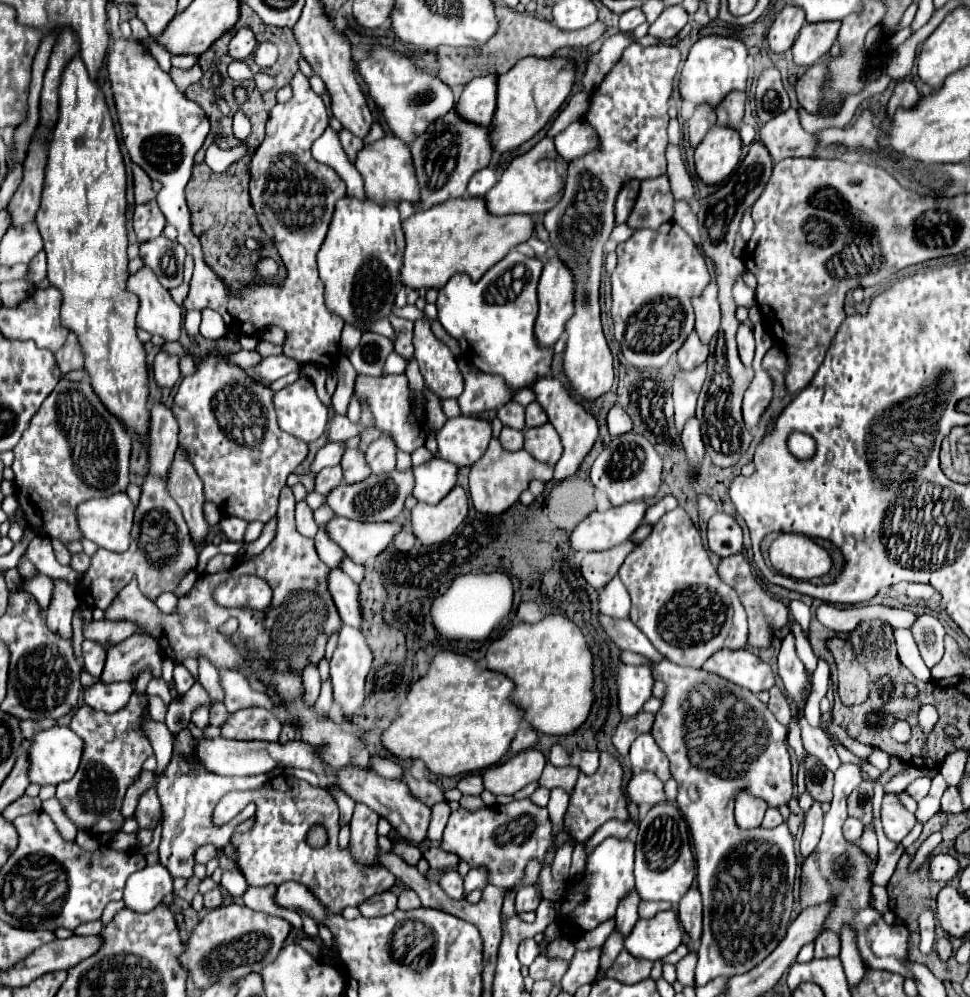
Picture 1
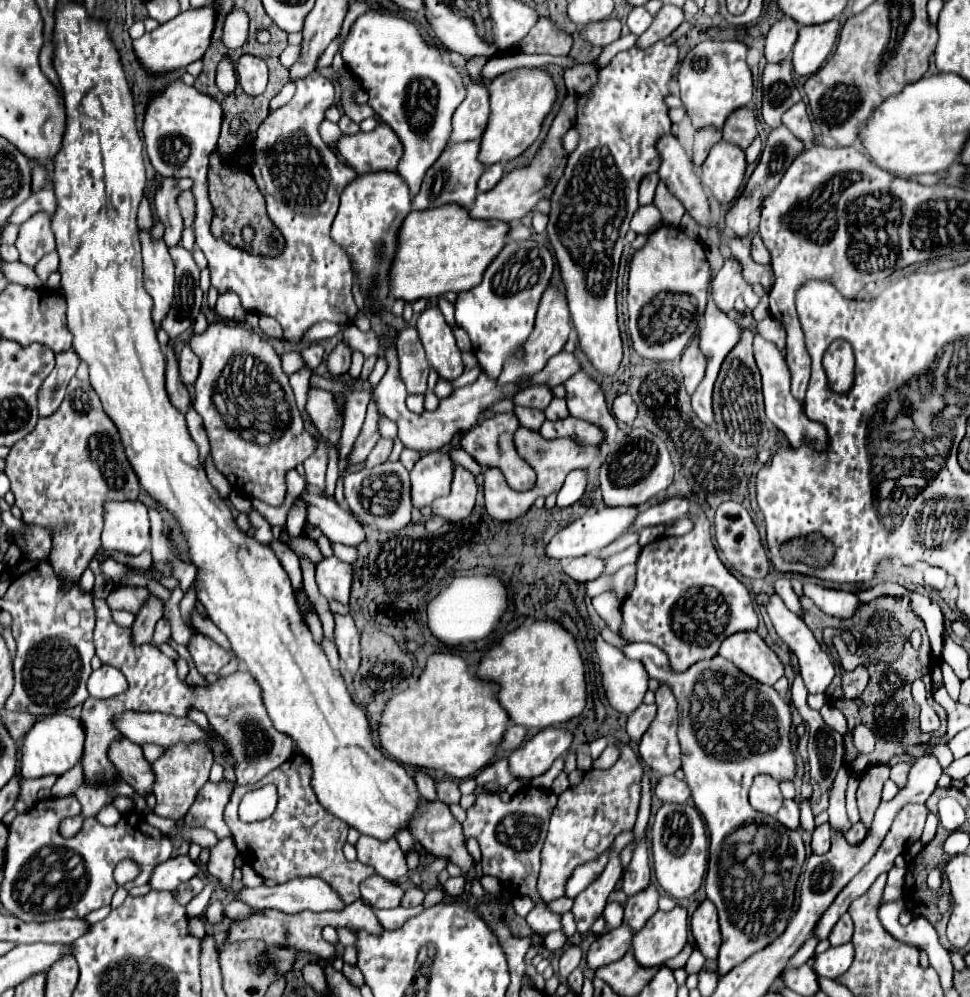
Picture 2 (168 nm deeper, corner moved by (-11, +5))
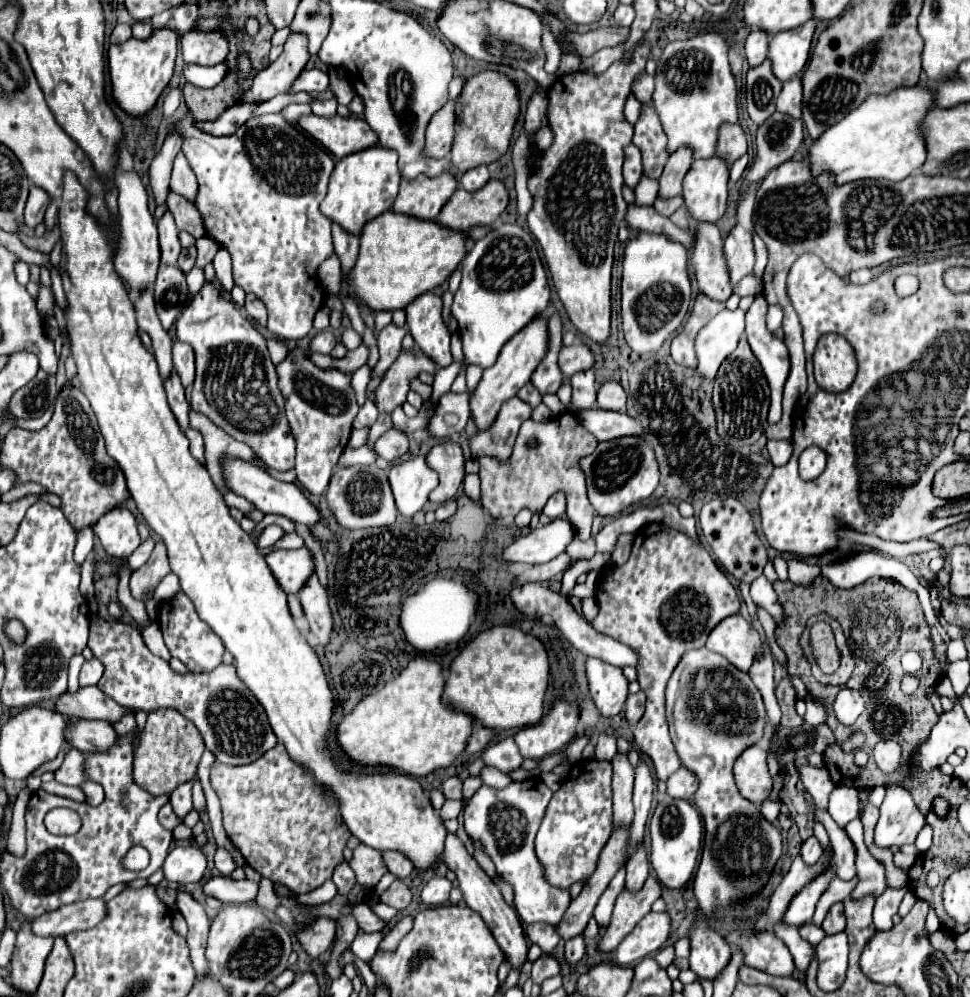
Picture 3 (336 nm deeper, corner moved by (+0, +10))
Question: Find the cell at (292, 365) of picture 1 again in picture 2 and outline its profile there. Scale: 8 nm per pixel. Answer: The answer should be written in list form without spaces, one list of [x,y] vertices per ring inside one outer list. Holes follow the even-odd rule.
[[[310,345],[310,347],[306,347],[306,349],[302,349],[302,359],[304,359],[304,365],[306,365],[306,369],[316,369],[320,363],[322,363],[322,359],[324,359],[324,349],[320,347],[320,345]]]

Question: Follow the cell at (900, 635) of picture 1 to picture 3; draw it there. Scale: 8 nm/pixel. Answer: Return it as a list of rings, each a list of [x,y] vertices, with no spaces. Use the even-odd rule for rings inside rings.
[[[887,786],[881,818],[875,828],[875,844],[885,848],[913,844],[925,824],[925,816],[917,810],[911,794],[901,786]]]

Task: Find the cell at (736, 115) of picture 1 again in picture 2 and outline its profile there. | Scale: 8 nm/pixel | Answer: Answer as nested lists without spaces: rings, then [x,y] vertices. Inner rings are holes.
[[[740,107],[724,123],[724,139],[742,147],[742,149],[746,149],[752,143],[756,133],[758,133],[756,117],[750,107]]]

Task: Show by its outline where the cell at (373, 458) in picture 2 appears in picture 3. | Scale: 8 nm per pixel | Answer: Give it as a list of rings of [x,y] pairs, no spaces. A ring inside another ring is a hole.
[[[391,428],[389,432],[385,432],[385,434],[375,442],[375,452],[377,452],[381,458],[385,458],[387,462],[403,456],[407,450],[409,450],[409,438],[407,438],[407,434],[397,432],[397,430],[393,430],[393,428]]]

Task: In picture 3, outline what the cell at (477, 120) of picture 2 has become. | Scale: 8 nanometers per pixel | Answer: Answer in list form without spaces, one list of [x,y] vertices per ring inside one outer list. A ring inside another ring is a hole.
[[[447,102],[437,114],[433,114],[431,124],[427,126],[425,134],[425,148],[423,156],[425,158],[445,158],[451,152],[453,136],[455,136],[455,102]]]

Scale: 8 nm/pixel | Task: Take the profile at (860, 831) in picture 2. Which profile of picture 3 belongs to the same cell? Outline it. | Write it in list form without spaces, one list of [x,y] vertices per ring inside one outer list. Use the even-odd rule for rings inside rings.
[[[823,812],[819,814],[819,822],[825,826],[829,838],[831,838],[831,846],[835,850],[835,870],[837,870],[837,876],[841,880],[851,880],[855,876],[855,848],[853,848],[853,842],[847,838],[845,830],[839,828],[835,824],[835,820]]]

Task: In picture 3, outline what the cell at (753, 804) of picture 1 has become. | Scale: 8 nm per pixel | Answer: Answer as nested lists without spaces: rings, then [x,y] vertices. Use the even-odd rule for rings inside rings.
[[[759,744],[749,746],[735,760],[733,772],[735,772],[737,788],[747,800],[755,804],[761,804],[763,800],[767,800],[773,782],[767,770],[767,752]]]

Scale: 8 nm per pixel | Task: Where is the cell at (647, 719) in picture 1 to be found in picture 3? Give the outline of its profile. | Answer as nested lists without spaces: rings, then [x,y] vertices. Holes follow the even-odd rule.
[[[639,690],[637,694],[629,694],[627,702],[625,702],[625,716],[629,720],[631,726],[635,726],[639,722],[639,718],[645,712],[645,694],[643,690]]]

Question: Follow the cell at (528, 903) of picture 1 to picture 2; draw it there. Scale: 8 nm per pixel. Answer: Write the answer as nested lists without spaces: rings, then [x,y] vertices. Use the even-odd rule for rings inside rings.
[[[620,743],[618,761],[604,771],[590,769],[582,783],[566,789],[558,797],[558,805],[550,819],[550,831],[542,849],[542,869],[538,877],[538,895],[544,901],[554,901],[564,895],[564,883],[570,877],[572,869],[580,863],[596,859],[622,831],[632,831],[642,795],[642,765],[636,753]]]

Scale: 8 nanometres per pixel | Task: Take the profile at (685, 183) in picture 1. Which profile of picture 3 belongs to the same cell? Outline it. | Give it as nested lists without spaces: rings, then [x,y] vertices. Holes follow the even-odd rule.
[[[756,296],[751,308],[747,310],[747,340],[751,350],[755,352],[765,378],[771,386],[771,406],[769,406],[769,424],[777,424],[781,420],[781,396],[783,382],[787,382],[787,370],[791,368],[791,360],[787,354],[785,342],[767,330],[766,314],[768,304],[763,297]]]

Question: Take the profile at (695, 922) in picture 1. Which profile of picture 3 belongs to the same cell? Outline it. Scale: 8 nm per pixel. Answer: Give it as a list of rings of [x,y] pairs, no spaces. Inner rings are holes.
[[[697,922],[691,926],[691,970],[705,980],[717,978],[719,970],[727,966],[733,948],[729,942],[711,930],[705,922]]]

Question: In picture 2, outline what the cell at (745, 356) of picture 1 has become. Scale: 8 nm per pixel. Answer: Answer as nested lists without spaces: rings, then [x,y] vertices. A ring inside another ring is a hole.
[[[766,317],[760,323],[756,323],[756,335],[762,335],[766,341],[776,343],[780,349],[786,343],[786,331],[784,331],[782,323],[772,319],[772,317]]]

